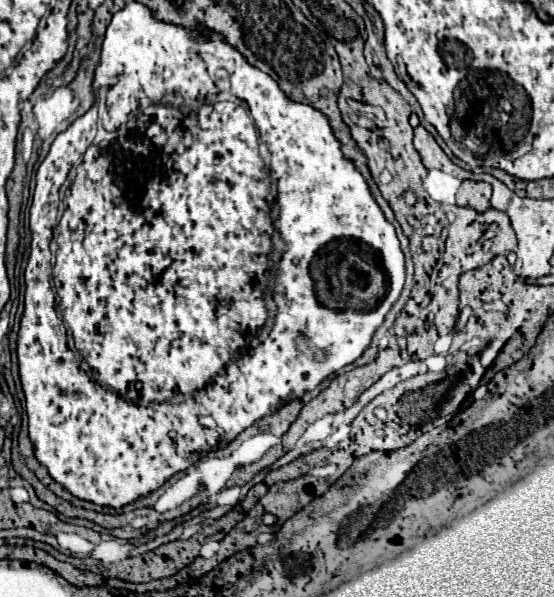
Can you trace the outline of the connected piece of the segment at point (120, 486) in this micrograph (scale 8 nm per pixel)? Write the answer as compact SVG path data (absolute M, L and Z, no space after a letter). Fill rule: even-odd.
M128 3L124 9L116 11L112 15L112 21L108 23L106 27L106 33L104 33L104 41L102 41L102 47L100 47L100 61L94 69L94 93L104 87L104 85L110 85L110 81L114 81L114 75L110 73L124 73L126 79L130 79L132 83L140 83L140 91L150 97L149 99L139 100L139 108L144 109L146 115L152 117L148 129L144 131L144 135L140 135L140 143L132 143L132 151L124 151L124 147L128 147L130 139L134 137L134 129L126 129L120 127L118 131L112 133L112 137L106 141L102 141L102 135L97 135L97 145L92 145L93 140L96 136L97 123L99 121L98 111L96 111L96 105L92 105L82 117L78 117L76 121L70 123L70 127L62 133L56 135L46 159L42 161L42 165L38 167L36 171L36 189L34 189L34 197L32 197L32 207L30 207L30 233L32 233L32 243L30 243L30 257L28 257L28 265L26 265L26 271L24 271L24 281L26 281L26 293L24 293L24 313L22 313L22 319L20 319L20 331L18 331L18 367L20 367L20 381L22 381L22 389L24 389L24 395L26 395L26 413L28 413L28 435L30 435L30 441L34 445L34 457L40 461L40 465L44 465L48 471L50 471L50 477L60 483L66 491L70 491L74 497L78 499L84 499L84 501L92 501L96 505L108 505L108 507L114 507L114 509L120 509L140 497L146 497L150 495L152 491L156 491L158 487L162 487L174 473L180 473L184 469L188 469L192 463L196 463L200 457L204 457L206 453L210 453L212 449L222 449L226 447L238 433L242 433L244 429L248 429L250 425L254 425L258 419L278 411L280 407L284 407L286 403L294 401L294 399L300 399L306 391L312 391L316 389L330 373L336 373L340 371L342 367L346 367L348 363L354 363L368 347L370 347L370 341L372 341L372 335L376 333L376 329L382 325L386 313L390 311L390 307L396 303L396 299L400 297L402 289L405 284L405 258L402 249L400 249L400 241L396 237L396 231L394 227L386 221L380 205L374 201L370 189L368 189L368 183L364 181L364 177L360 175L360 171L356 169L354 161L346 159L344 153L342 153L342 143L336 139L326 115L322 111L318 111L316 107L312 105L306 105L306 103L296 103L292 101L280 87L278 83L264 71L260 71L258 67L250 65L246 61L246 57L230 43L226 43L226 39L216 33L216 31L208 31L204 29L204 25L198 25L196 29L186 29L186 27L180 27L180 25L172 25L172 23L166 23L166 21L160 21L154 17L154 13L142 5L142 3ZM216 68L224 68L229 73L230 83L232 83L232 93L246 101L246 107L250 109L254 121L258 123L258 131L260 131L260 137L258 137L258 131L256 131L256 125L248 113L248 109L244 105L238 105L234 101L224 101L224 113L206 113L206 109L198 109L196 113L184 113L182 109L176 109L176 107L170 107L170 105L160 105L160 103L152 103L150 101L160 101L168 91L174 91L172 87L178 87L178 91L182 91L182 97L186 99L202 99L202 97L208 97L212 101L216 101L216 89L214 89L214 80ZM260 139L262 143L268 145L268 149L272 151L272 163L270 163L270 169L276 171L276 181L278 181L278 199L280 199L280 215L276 219L276 229L280 231L280 235L284 237L286 241L286 249L284 249L284 259L280 259L280 265L278 265L278 273L276 273L276 295L274 299L278 301L276 305L280 307L280 315L276 317L276 327L272 327L272 331L266 335L264 333L264 323L268 319L268 309L264 305L264 297L266 297L266 289L268 289L268 257L272 261L272 253L274 253L274 247L272 247L272 233L274 233L274 223L270 219L270 211L268 211L268 195L277 195L277 182L271 183L270 188L270 177L268 177L268 171L264 167L264 161L258 153L258 145L260 145ZM78 159L82 159L82 165L80 165L80 173L76 173L76 177L72 179L70 187L66 187L66 193L62 195L62 201L64 201L64 211L62 211L62 217L58 221L58 191L62 187L62 183L66 181L68 173L72 167L76 167ZM54 233L54 241L56 241L56 263L54 267L50 269L50 247L48 247L48 241ZM336 237L356 237L368 245L372 245L377 253L381 257L381 263L383 269L386 269L388 273L388 291L384 295L384 299L378 303L378 307L374 307L372 311L334 311L334 309L326 309L322 305L318 305L316 301L316 295L314 295L314 281L310 277L310 261L314 257L314 253L324 247L328 241L336 239ZM66 329L68 333L72 335L74 339L74 349L84 357L84 361L90 365L90 369L94 369L98 375L96 375L96 381L92 381L86 373L80 371L80 363L82 363L82 357L68 349L66 347ZM256 335L266 335L266 339L262 343L256 345ZM300 337L304 339L310 339L312 345L316 349L322 351L322 359L316 359L316 355L304 355L300 349L298 349L298 341ZM102 387L110 387L114 389L120 397L122 397L122 403L120 403L120 397L112 391L106 391ZM74 391L80 391L80 397L72 397ZM184 395L184 401L178 401L176 397ZM200 415L210 415L214 419L214 423L210 423L208 427L200 423Z

